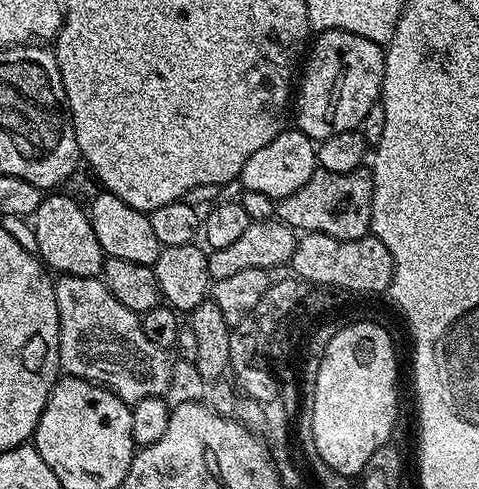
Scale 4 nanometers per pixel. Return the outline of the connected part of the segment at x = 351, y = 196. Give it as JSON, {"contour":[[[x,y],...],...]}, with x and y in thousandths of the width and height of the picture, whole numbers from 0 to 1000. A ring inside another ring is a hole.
{"contour":[[[664,342],[616,397],[599,397],[599,405],[576,411],[574,442],[630,476],[664,474],[712,491],[756,489],[772,481],[779,454],[777,358],[762,348],[699,356]]]}

